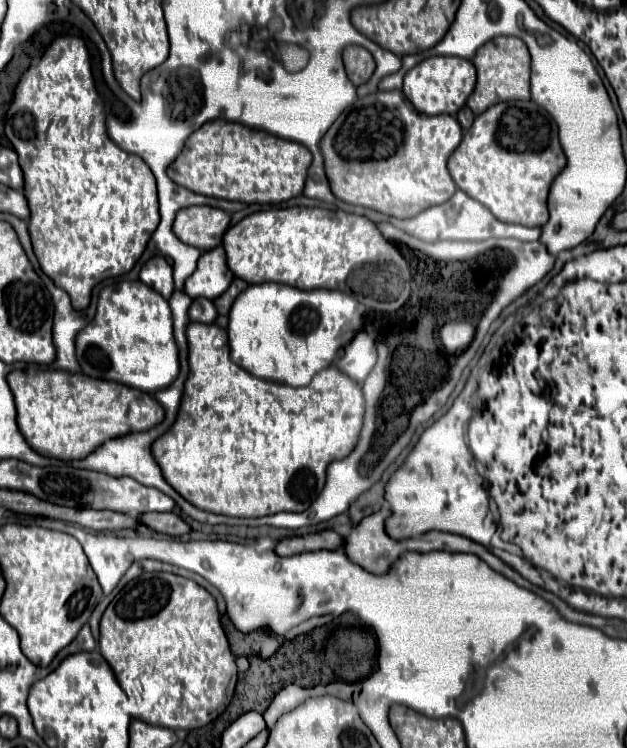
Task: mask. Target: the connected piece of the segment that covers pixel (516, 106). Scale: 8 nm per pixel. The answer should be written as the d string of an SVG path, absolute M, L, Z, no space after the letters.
M498 102L476 116L460 146L448 158L454 184L486 206L498 220L542 226L548 220L546 198L554 176L566 166L552 116L534 102Z

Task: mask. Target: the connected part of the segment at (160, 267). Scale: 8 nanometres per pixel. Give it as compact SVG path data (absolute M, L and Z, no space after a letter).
M154 256L142 266L140 280L146 282L146 286L150 286L152 290L158 290L158 294L162 294L164 298L170 298L170 294L174 290L172 266L162 256Z

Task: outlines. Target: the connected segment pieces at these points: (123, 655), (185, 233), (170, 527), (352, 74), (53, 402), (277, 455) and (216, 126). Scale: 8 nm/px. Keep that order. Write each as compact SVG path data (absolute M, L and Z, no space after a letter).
M142 572L114 596L100 620L98 646L130 700L132 716L170 730L192 730L212 722L226 708L226 688L238 672L212 594L188 578L168 572Z
M188 206L178 210L176 218L174 218L174 234L188 246L194 246L198 250L210 250L216 248L222 242L222 234L226 232L230 222L230 216L220 210L220 208L210 208L210 206Z
M154 512L154 514L140 514L136 516L142 526L148 526L156 532L170 534L170 536L182 536L190 532L190 526L174 512Z
M346 46L342 52L342 60L344 60L344 68L350 82L354 82L356 86L366 82L372 76L376 66L370 52L362 46Z
M26 368L26 370L12 370L8 376L8 386L14 394L16 412L18 412L18 428L26 442L42 456L58 458L58 460L80 460L90 454L102 442L124 436L130 432L142 432L156 426L164 418L162 406L150 396L148 392L134 390L122 386L118 382L90 378L86 374L74 374L66 370L40 370L40 368Z
M192 322L192 324L186 326L186 338L188 338L188 366L190 366L190 372L188 372L188 378L184 382L182 406L178 408L178 418L174 420L170 430L166 430L160 438L156 438L152 448L150 448L152 454L154 454L154 460L158 460L158 464L160 464L160 470L162 470L162 476L166 478L166 482L182 498L186 498L186 502L190 502L192 506L198 506L200 510L214 512L214 514L236 516L236 518L258 518L258 516L268 516L268 514L276 514L276 512L302 512L302 510L306 510L310 506L310 502L324 488L326 466L332 460L342 460L356 446L358 430L362 426L362 414L364 414L364 398L362 398L360 386L336 368L322 370L322 374L316 374L310 380L310 384L300 386L300 388L292 388L292 386L286 386L286 384L278 384L278 382L258 378L258 376L242 370L240 366L236 366L230 360L226 332L222 328L218 328L216 324Z
M212 120L190 134L190 138L184 144L184 150L176 156L176 160L168 166L166 172L176 184L196 194L224 198L224 200L238 200L246 204L278 204L302 192L310 162L312 162L312 154L302 144L282 140L262 130L250 130L242 124L234 124L228 120Z

